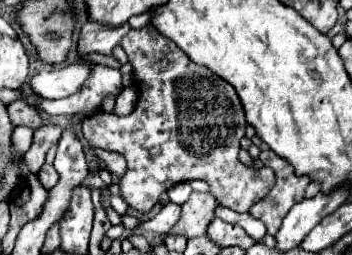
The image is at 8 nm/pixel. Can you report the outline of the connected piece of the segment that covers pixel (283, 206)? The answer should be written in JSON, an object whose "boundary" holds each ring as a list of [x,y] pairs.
{"boundary":[[[270,149],[260,153],[260,161],[266,167],[274,169],[276,185],[270,189],[266,199],[252,205],[250,215],[260,219],[266,225],[268,235],[276,235],[276,231],[280,229],[280,223],[282,223],[284,215],[290,211],[290,207],[304,199],[310,177],[296,175],[292,165],[288,165],[288,161],[284,161]]]}

